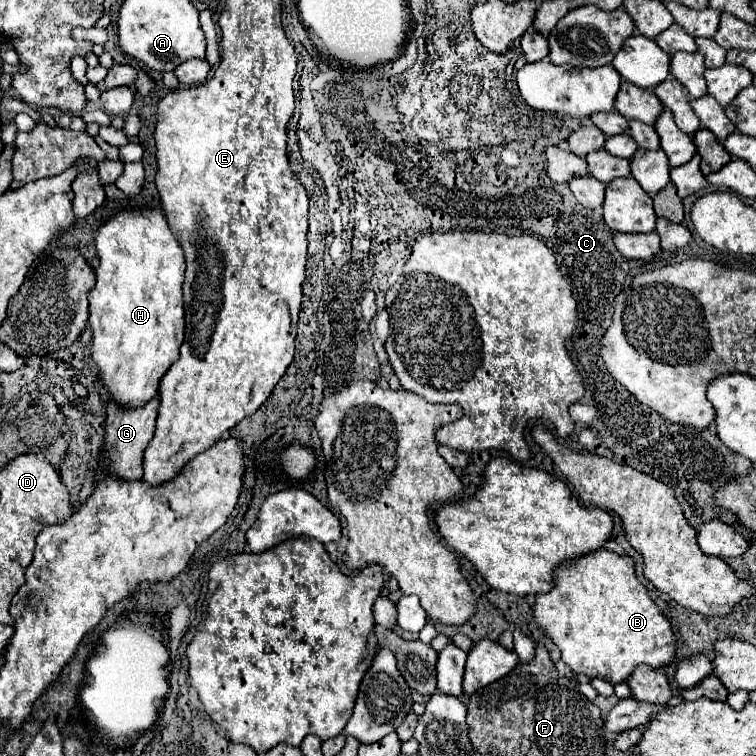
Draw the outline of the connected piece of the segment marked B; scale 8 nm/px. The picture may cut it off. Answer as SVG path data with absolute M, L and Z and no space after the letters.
M598 549L586 553L586 557L576 557L572 561L564 561L554 571L554 587L548 593L536 595L536 603L532 607L534 623L542 629L542 633L552 639L562 651L562 661L574 671L586 677L600 677L610 681L612 685L628 681L630 673L638 665L664 667L674 659L674 633L668 619L648 597L646 587L636 579L634 561L628 555L618 555L608 549Z

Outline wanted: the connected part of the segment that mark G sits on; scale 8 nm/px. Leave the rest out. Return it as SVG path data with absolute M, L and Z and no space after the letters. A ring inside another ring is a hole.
M158 397L150 399L148 403L144 403L142 407L136 409L124 409L118 407L112 399L106 405L108 411L108 419L106 419L106 441L102 445L102 449L108 449L108 469L118 475L124 477L128 481L132 479L142 479L144 467L142 467L142 459L144 459L144 451L154 435L154 425L156 425L156 417L158 417Z

